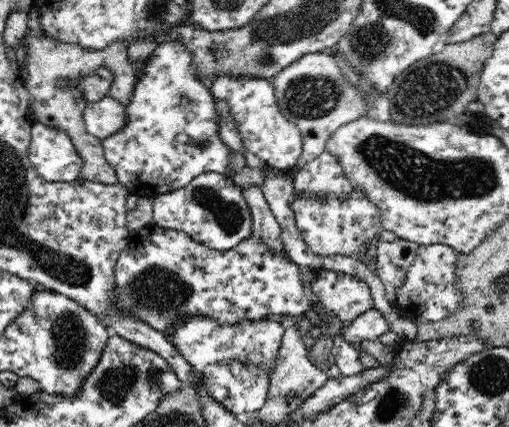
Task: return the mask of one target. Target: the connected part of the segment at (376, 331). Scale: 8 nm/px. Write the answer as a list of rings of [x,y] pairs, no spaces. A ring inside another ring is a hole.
[[[368,309],[348,324],[338,324],[338,334],[346,341],[358,346],[362,341],[376,340],[389,331],[388,322],[381,311]]]

